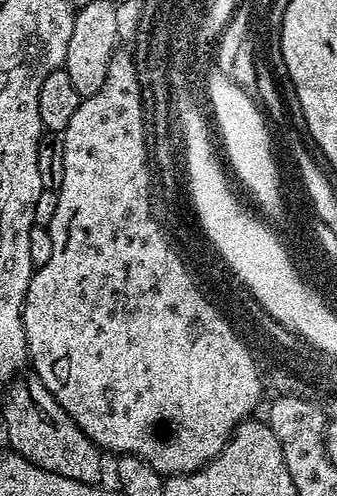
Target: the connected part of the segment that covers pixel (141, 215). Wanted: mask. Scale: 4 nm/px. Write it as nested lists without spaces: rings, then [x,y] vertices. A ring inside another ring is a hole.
[[[118,50],[118,51],[115,51],[115,54],[114,54],[114,57],[113,57],[113,58],[112,58],[112,62],[110,62],[110,63],[109,63],[109,64],[108,64],[108,78],[107,78],[107,79],[106,79],[106,84],[105,84],[105,85],[104,85],[104,86],[100,86],[100,90],[96,90],[96,94],[92,94],[92,95],[91,95],[91,96],[88,96],[88,97],[85,97],[85,99],[86,99],[86,101],[87,101],[87,102],[88,102],[88,108],[98,108],[98,110],[100,110],[100,108],[104,108],[104,110],[106,110],[106,104],[112,104],[112,100],[114,100],[114,106],[112,106],[112,110],[114,110],[114,108],[116,108],[116,106],[122,106],[122,110],[120,110],[120,112],[122,112],[122,114],[124,114],[124,116],[128,116],[128,118],[126,118],[126,120],[128,120],[128,122],[130,122],[130,124],[128,124],[128,126],[124,126],[124,128],[126,128],[126,130],[118,130],[118,132],[114,132],[114,134],[80,134],[80,118],[78,118],[78,120],[72,120],[72,122],[68,122],[68,126],[67,126],[67,127],[66,127],[66,130],[65,130],[65,132],[63,132],[63,133],[61,133],[61,137],[62,137],[62,145],[63,145],[63,146],[64,146],[64,178],[63,178],[63,179],[62,179],[62,187],[61,187],[61,188],[59,188],[59,189],[57,189],[57,194],[58,194],[58,201],[57,201],[57,202],[56,202],[56,214],[52,214],[52,222],[51,222],[51,223],[50,223],[50,225],[48,225],[48,227],[49,227],[49,229],[50,229],[50,237],[51,237],[51,238],[52,238],[52,258],[48,258],[48,262],[44,262],[44,266],[40,266],[40,267],[39,267],[39,268],[35,268],[35,269],[34,269],[34,275],[33,275],[33,276],[31,276],[31,277],[30,277],[30,285],[29,285],[29,286],[28,286],[28,290],[27,290],[27,291],[26,291],[26,297],[25,297],[25,298],[24,298],[24,306],[23,306],[23,307],[22,307],[22,321],[23,321],[23,322],[24,322],[24,334],[25,334],[25,335],[26,335],[26,350],[27,350],[27,353],[28,353],[28,360],[29,360],[29,363],[30,363],[30,364],[31,364],[31,365],[32,365],[32,372],[33,372],[33,375],[35,375],[35,376],[37,376],[37,377],[38,377],[38,380],[39,380],[39,381],[40,381],[40,382],[44,382],[44,386],[45,386],[45,387],[46,387],[46,389],[47,389],[47,390],[49,390],[49,391],[50,391],[50,393],[51,393],[51,394],[52,394],[52,398],[56,398],[56,402],[60,402],[60,406],[64,406],[64,410],[65,410],[65,411],[66,411],[66,412],[67,412],[67,413],[68,413],[68,415],[70,415],[70,417],[71,417],[71,418],[73,418],[73,419],[74,419],[74,421],[75,421],[75,422],[76,422],[76,426],[80,426],[80,430],[84,430],[84,434],[88,434],[88,438],[89,438],[89,439],[90,439],[90,441],[91,441],[91,442],[92,442],[92,443],[94,443],[94,444],[97,444],[97,445],[98,445],[98,447],[99,447],[99,448],[101,448],[101,449],[102,449],[102,451],[103,451],[103,453],[106,453],[106,454],[110,454],[110,452],[114,452],[114,453],[113,453],[113,454],[121,454],[121,455],[123,455],[123,456],[139,456],[139,457],[140,457],[140,458],[144,458],[144,462],[148,462],[148,466],[152,466],[152,467],[153,467],[153,468],[154,468],[154,469],[156,469],[156,471],[157,471],[157,472],[160,472],[160,473],[162,473],[162,475],[163,475],[163,477],[167,477],[167,476],[186,476],[186,475],[187,475],[187,474],[189,474],[189,473],[190,473],[190,472],[198,472],[198,471],[199,471],[199,470],[201,470],[201,468],[203,468],[203,467],[204,467],[204,466],[205,466],[205,465],[206,465],[206,464],[207,464],[207,463],[208,463],[208,462],[212,462],[212,461],[213,461],[213,460],[215,460],[215,459],[216,459],[216,457],[217,457],[217,456],[218,456],[218,455],[219,455],[219,454],[220,454],[220,450],[224,450],[224,446],[225,446],[225,445],[226,445],[226,444],[227,444],[227,442],[229,442],[229,441],[230,441],[230,438],[231,438],[231,436],[233,436],[233,435],[234,435],[234,432],[235,432],[235,430],[236,430],[236,429],[237,429],[237,428],[238,428],[238,426],[239,426],[239,424],[241,424],[241,423],[242,423],[242,421],[243,421],[243,420],[245,420],[245,419],[247,419],[247,417],[249,417],[249,416],[250,416],[250,415],[251,415],[251,413],[253,413],[253,412],[250,412],[250,411],[252,411],[252,410],[253,410],[253,408],[254,408],[254,407],[256,407],[256,406],[257,406],[257,404],[258,404],[258,399],[260,399],[260,398],[261,398],[261,396],[262,396],[262,392],[263,392],[263,393],[264,393],[264,385],[263,385],[263,380],[262,380],[262,379],[261,379],[261,377],[260,377],[260,376],[259,376],[259,374],[258,374],[258,368],[257,368],[257,364],[256,364],[256,362],[255,362],[255,361],[254,361],[254,360],[253,360],[253,356],[252,356],[252,354],[250,354],[250,353],[249,353],[249,350],[248,350],[248,349],[246,349],[246,344],[245,344],[245,342],[244,342],[244,341],[243,341],[243,340],[242,340],[242,339],[241,339],[241,337],[240,337],[240,336],[239,336],[239,335],[238,335],[238,333],[237,333],[237,332],[235,332],[235,330],[234,330],[234,329],[233,329],[233,328],[232,328],[232,326],[230,326],[230,325],[229,325],[229,322],[228,322],[228,321],[227,321],[227,320],[226,320],[226,319],[225,319],[225,317],[223,317],[223,316],[222,316],[222,314],[221,314],[221,313],[220,313],[220,312],[219,312],[219,310],[218,310],[218,308],[217,308],[217,306],[216,306],[216,305],[214,305],[214,304],[212,304],[212,303],[211,303],[211,302],[210,302],[210,300],[208,300],[208,298],[202,298],[202,294],[200,294],[200,291],[199,291],[199,290],[198,290],[198,288],[196,288],[196,282],[198,282],[198,280],[204,280],[204,278],[206,278],[206,272],[204,272],[204,270],[206,270],[206,268],[202,268],[202,266],[206,266],[206,254],[202,254],[202,252],[198,252],[198,250],[196,250],[196,246],[192,246],[192,244],[194,244],[194,240],[200,240],[200,238],[202,238],[202,240],[206,240],[206,234],[207,234],[207,231],[205,231],[205,230],[201,230],[201,231],[200,231],[200,232],[196,232],[196,228],[194,228],[194,226],[196,226],[196,224],[192,224],[192,220],[196,220],[196,218],[200,218],[200,210],[198,210],[198,206],[195,206],[195,204],[194,204],[194,201],[193,201],[193,199],[192,199],[192,198],[190,198],[190,199],[189,199],[189,200],[178,200],[178,198],[184,198],[184,196],[191,196],[191,194],[174,194],[174,191],[175,191],[175,190],[176,190],[176,189],[177,189],[177,188],[178,188],[178,187],[179,187],[179,186],[180,186],[180,182],[179,182],[179,181],[171,181],[171,182],[167,182],[167,181],[161,181],[161,182],[146,182],[146,172],[144,172],[144,171],[143,171],[143,157],[142,157],[142,135],[143,135],[143,134],[142,134],[142,126],[143,126],[143,124],[138,124],[138,97],[139,97],[139,96],[141,96],[141,95],[143,95],[143,94],[144,94],[144,85],[143,85],[143,84],[142,84],[142,83],[141,83],[141,81],[139,81],[139,80],[138,80],[138,72],[137,72],[137,66],[136,66],[136,64],[135,64],[135,57],[134,57],[134,56],[133,56],[133,55],[131,55],[131,53],[130,53],[130,52],[129,52],[129,51],[128,51],[128,53],[126,53],[126,52],[122,52],[122,51],[123,51],[123,50]]]

